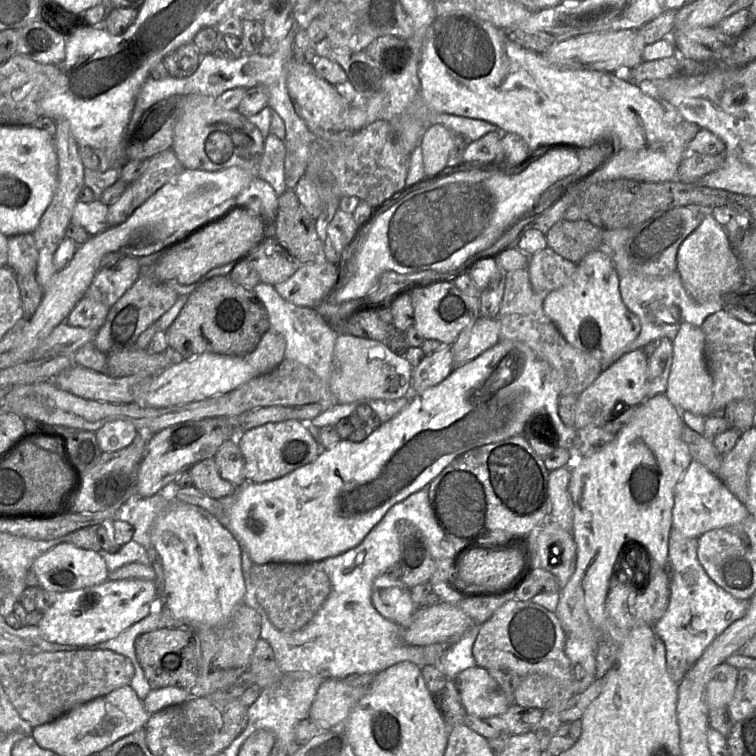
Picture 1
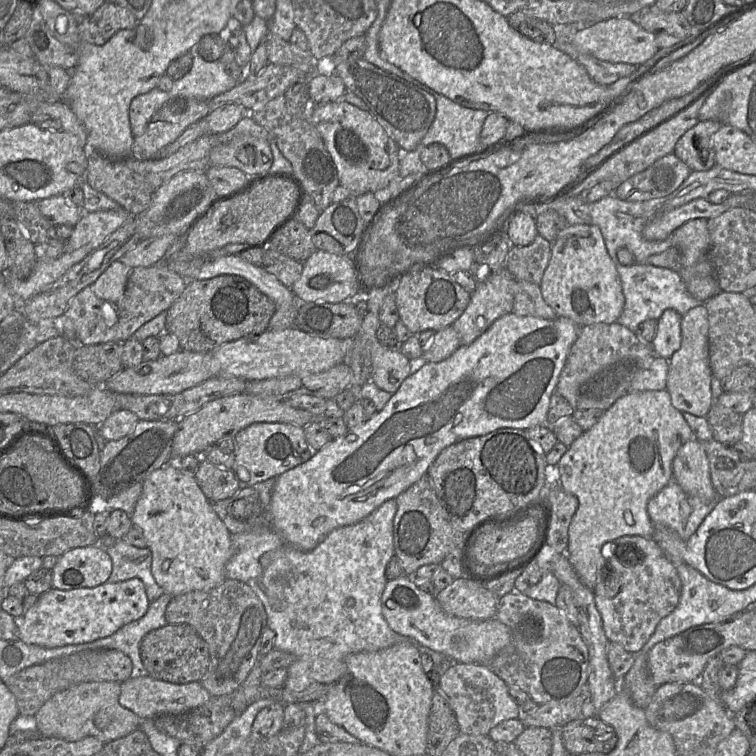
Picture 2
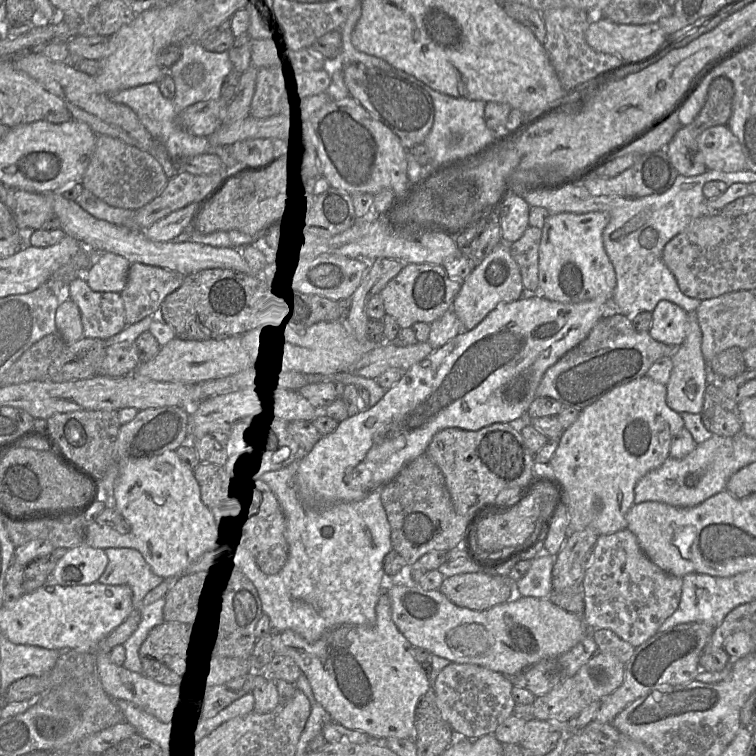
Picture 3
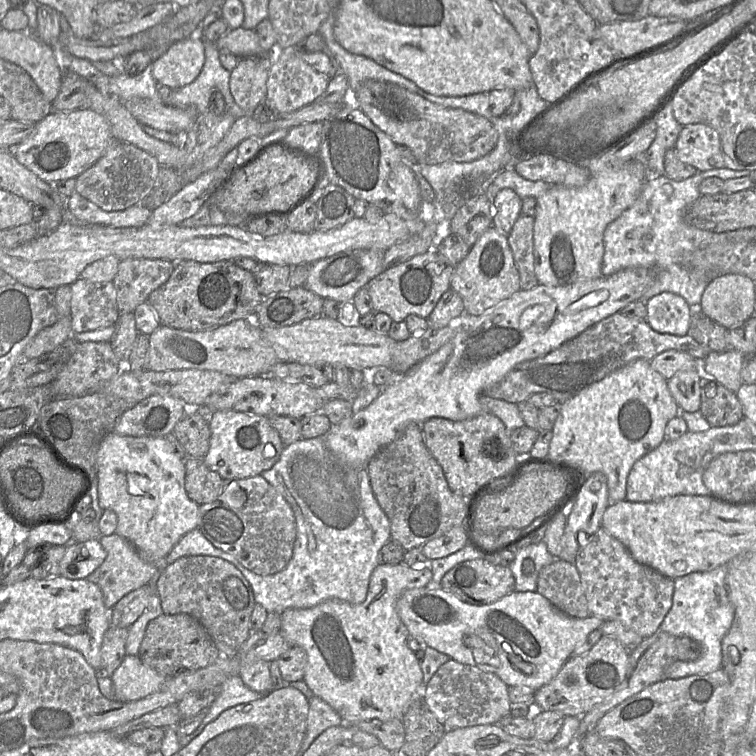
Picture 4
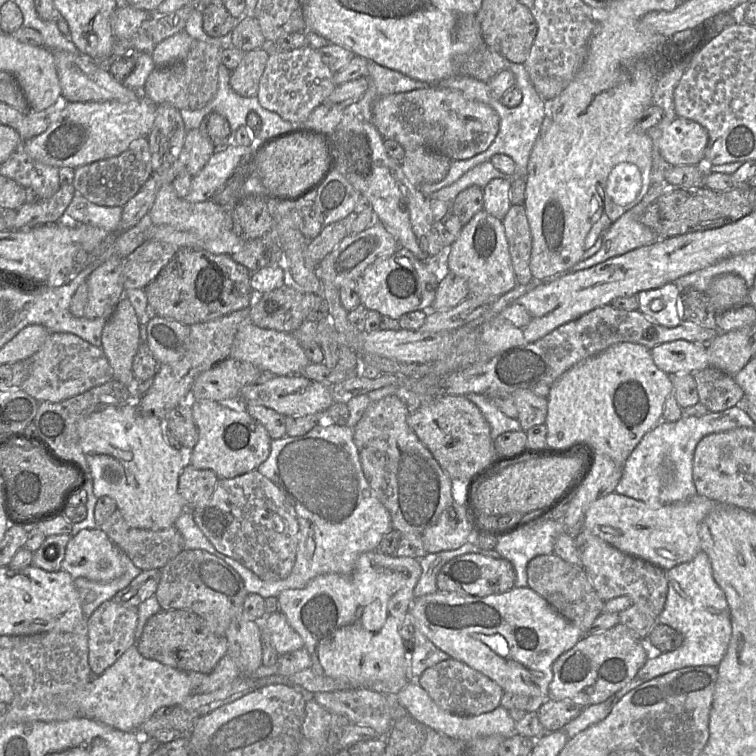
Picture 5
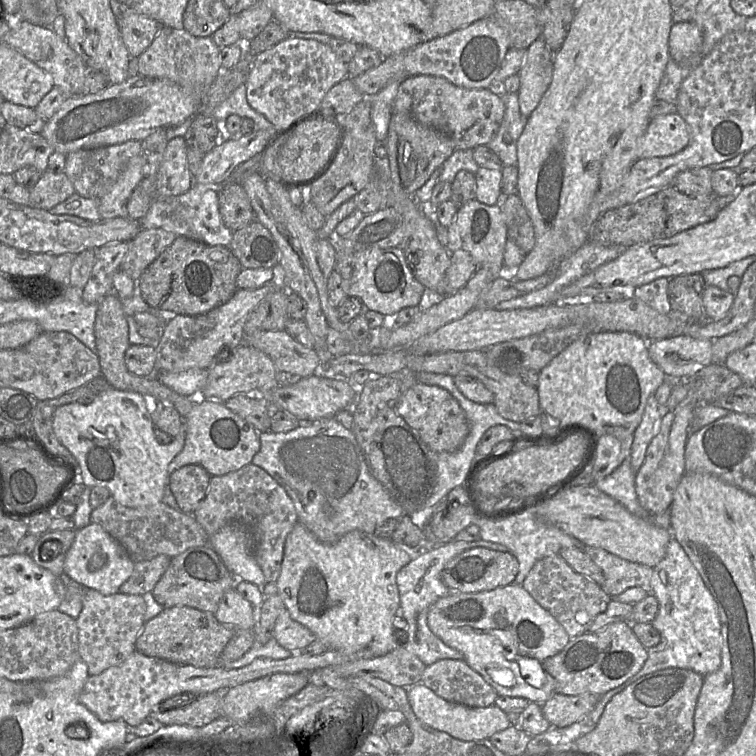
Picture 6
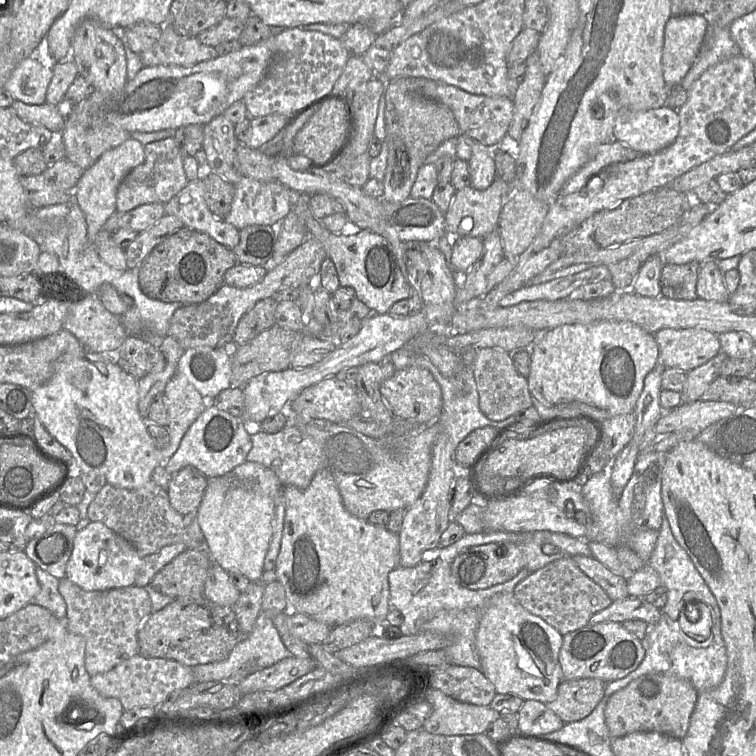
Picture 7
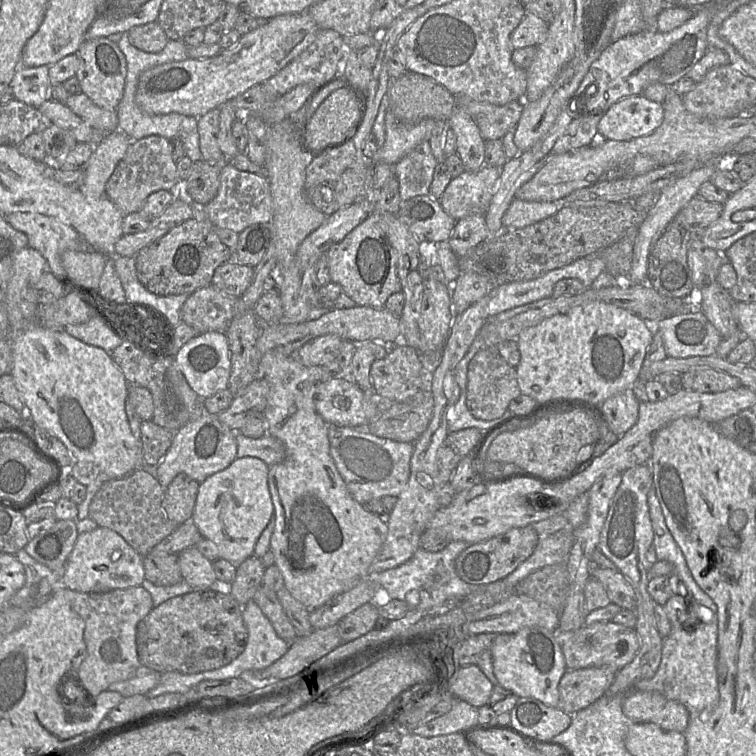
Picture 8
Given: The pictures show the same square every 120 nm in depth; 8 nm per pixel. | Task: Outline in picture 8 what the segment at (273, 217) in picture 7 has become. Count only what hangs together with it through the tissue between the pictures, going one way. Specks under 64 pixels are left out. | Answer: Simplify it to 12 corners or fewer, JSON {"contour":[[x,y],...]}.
{"contour":[[226,164],[203,209],[214,227],[237,233],[269,223],[264,173]]}

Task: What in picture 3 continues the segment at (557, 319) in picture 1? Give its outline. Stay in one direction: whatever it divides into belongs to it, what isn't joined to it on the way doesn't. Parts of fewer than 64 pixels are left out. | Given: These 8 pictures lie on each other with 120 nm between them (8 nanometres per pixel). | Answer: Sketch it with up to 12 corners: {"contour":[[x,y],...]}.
{"contour":[[605,211],[550,214],[539,292],[611,301]]}

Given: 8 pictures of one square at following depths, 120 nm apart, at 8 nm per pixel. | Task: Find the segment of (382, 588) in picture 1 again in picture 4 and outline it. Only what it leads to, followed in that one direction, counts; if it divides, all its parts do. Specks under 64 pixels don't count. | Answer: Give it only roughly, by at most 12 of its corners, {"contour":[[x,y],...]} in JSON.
{"contour":[[537,591],[401,594],[408,633],[508,687],[549,683],[605,622]]}

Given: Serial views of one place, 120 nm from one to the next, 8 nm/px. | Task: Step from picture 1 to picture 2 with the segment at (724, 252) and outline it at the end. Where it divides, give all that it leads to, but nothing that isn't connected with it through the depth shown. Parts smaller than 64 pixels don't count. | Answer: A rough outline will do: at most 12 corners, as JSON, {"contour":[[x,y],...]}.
{"contour":[[708,219],[671,234],[678,273],[705,303],[722,292],[708,255]]}

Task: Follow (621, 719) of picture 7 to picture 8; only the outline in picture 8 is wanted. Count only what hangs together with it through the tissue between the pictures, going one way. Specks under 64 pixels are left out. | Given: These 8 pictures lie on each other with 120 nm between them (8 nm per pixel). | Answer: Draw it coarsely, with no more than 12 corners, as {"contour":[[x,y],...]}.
{"contour":[[631,690],[623,713],[635,724],[684,733],[690,713],[658,692]]}

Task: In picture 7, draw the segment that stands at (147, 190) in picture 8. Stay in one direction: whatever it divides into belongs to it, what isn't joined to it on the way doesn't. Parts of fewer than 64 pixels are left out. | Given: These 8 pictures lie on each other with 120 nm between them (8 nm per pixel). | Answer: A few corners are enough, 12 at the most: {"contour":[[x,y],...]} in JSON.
{"contour":[[173,137],[144,145],[116,212],[165,204],[187,184]]}

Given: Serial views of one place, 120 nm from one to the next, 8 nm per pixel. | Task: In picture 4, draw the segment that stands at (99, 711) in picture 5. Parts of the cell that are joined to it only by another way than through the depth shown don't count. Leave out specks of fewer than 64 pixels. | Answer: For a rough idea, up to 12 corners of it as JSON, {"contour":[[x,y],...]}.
{"contour":[[126,655],[111,675],[114,699],[156,693],[166,678]]}

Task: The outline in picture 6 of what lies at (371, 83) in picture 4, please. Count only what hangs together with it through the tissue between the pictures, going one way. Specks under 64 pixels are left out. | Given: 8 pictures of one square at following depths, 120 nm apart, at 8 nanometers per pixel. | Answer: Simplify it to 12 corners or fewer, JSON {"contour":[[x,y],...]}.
{"contour":[[433,75],[400,83],[392,112],[473,150],[496,135],[502,97]]}

